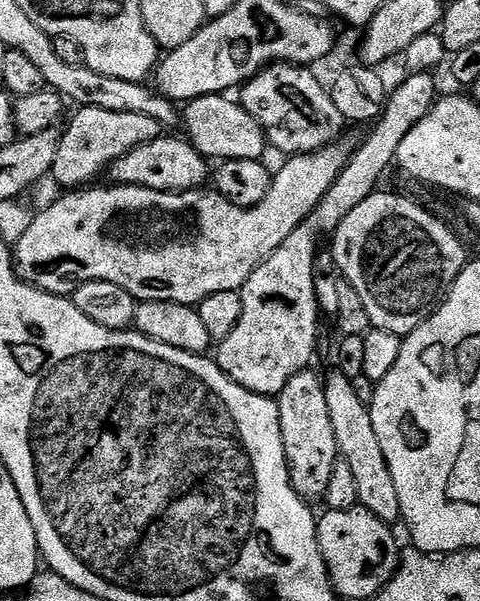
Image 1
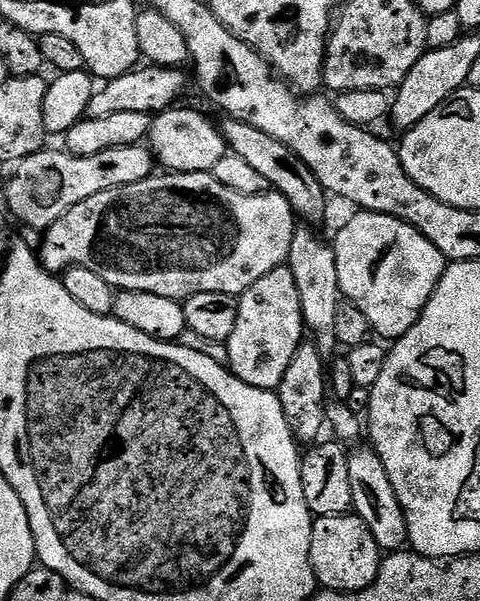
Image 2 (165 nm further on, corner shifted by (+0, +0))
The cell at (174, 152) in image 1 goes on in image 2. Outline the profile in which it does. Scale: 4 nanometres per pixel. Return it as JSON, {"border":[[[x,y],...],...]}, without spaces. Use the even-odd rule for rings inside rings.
{"border":[[[143,143],[102,150],[102,154],[93,156],[71,156],[66,150],[59,151],[45,150],[19,161],[16,173],[8,180],[8,208],[28,228],[46,230],[78,202],[111,188],[134,186],[154,172],[154,157]]]}

